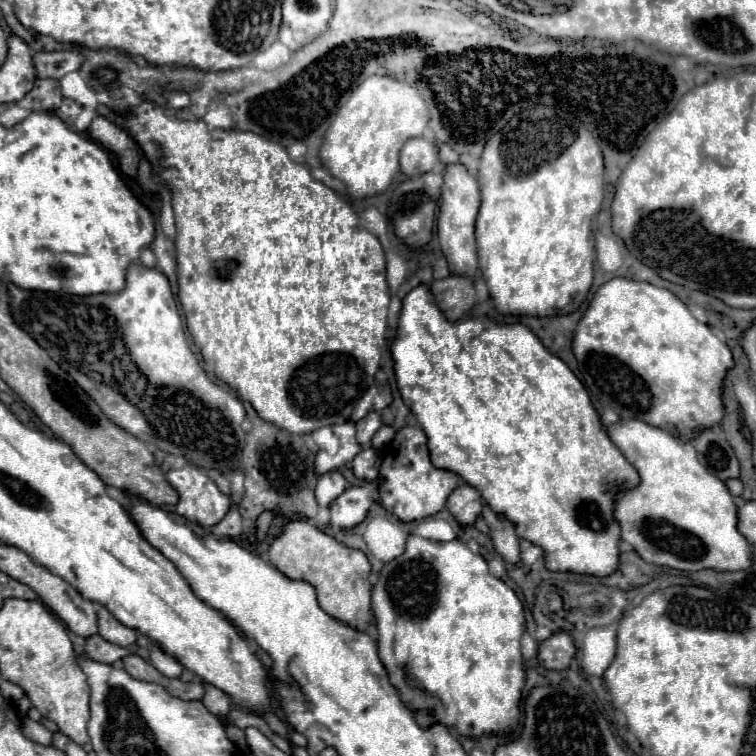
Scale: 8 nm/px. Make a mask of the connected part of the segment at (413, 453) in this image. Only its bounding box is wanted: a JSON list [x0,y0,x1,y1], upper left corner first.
[378,426,460,522]

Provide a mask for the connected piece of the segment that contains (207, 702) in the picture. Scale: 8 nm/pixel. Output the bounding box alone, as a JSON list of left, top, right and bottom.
[202,684,230,718]

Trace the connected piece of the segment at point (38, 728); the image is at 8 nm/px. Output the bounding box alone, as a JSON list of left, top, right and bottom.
[22,718,52,746]

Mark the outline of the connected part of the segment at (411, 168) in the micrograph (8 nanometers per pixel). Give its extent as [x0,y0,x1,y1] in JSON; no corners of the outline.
[400,138,438,176]

